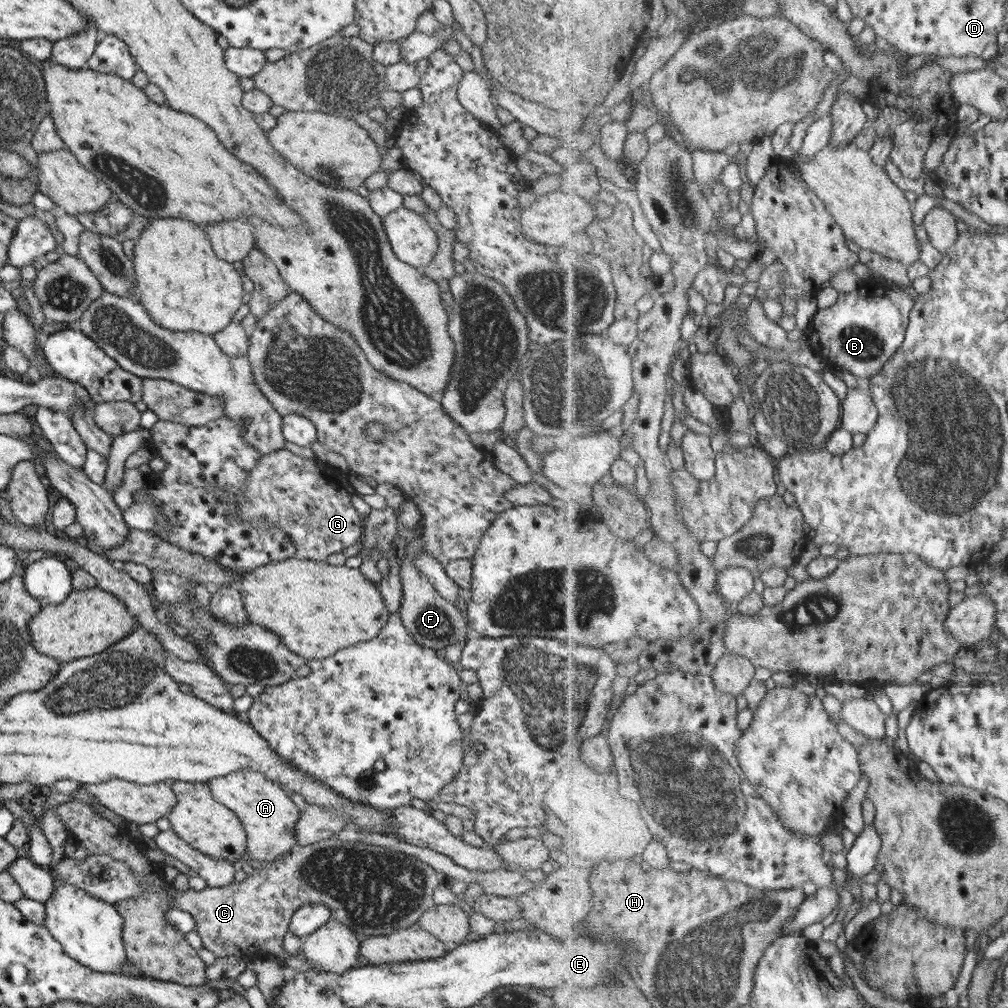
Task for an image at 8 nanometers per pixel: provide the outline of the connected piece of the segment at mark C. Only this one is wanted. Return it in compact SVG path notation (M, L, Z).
M333 837L326 838L325 840L320 840L319 842L314 842L313 844L306 844L305 846L296 845L291 849L289 855L277 860L276 862L269 862L267 864L261 863L258 870L253 870L252 874L247 876L242 882L233 882L225 886L218 887L207 887L202 890L185 890L185 892L179 892L175 890L173 883L166 886L167 893L171 897L171 903L175 909L184 911L186 914L189 914L189 917L193 919L195 923L195 932L199 935L201 939L201 945L203 949L211 951L216 957L225 957L225 956L235 956L240 954L256 954L260 952L261 954L273 954L273 956L283 956L283 938L285 936L285 931L288 930L288 925L290 917L292 916L295 910L299 910L303 904L321 904L329 910L329 917L333 920L342 922L345 928L349 928L355 936L359 937L358 942L363 942L363 938L369 936L385 936L391 934L393 930L405 929L414 924L416 920L425 913L429 907L433 907L433 900L431 899L432 892L434 892L436 885L439 883L440 875L437 872L433 871L433 868L430 868L429 865L421 863L421 860L415 859L413 855L407 855L406 852L401 852L394 850L393 848L380 847L375 845L366 845L362 842L357 841L341 841L334 839Z

